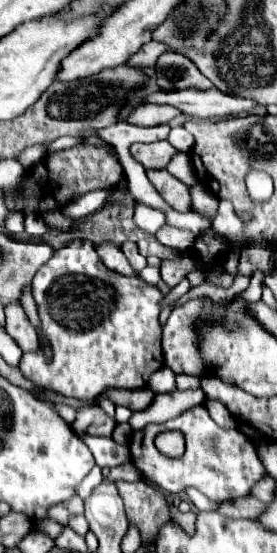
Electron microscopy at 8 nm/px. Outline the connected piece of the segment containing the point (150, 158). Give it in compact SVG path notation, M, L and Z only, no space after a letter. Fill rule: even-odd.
M156 141L156 143L134 143L130 147L130 153L146 169L164 169L170 157L176 153L176 149L168 141Z

